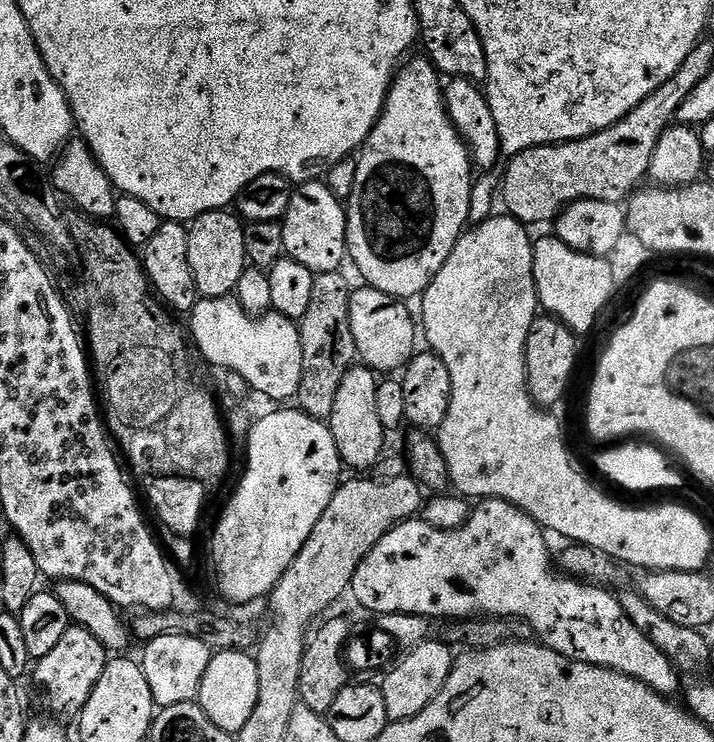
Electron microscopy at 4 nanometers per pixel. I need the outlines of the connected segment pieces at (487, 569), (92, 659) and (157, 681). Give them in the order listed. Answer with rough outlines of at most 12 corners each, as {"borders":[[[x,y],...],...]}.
{"borders":[[[505,500],[413,518],[350,592],[385,616],[525,620],[568,660],[675,697],[682,676],[607,587]],[[79,626],[35,661],[45,713],[79,717],[108,649]],[[170,633],[138,663],[157,709],[199,697],[213,649]]]}

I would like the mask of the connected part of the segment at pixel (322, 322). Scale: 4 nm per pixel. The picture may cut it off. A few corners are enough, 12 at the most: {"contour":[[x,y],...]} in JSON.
{"contour":[[321,272],[302,338],[300,411],[327,421],[357,363],[353,289]]}

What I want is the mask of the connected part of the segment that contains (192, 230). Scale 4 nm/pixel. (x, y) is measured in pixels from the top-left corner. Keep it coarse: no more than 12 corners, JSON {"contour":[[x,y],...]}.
{"contour":[[228,210],[187,225],[201,297],[230,296],[249,267],[244,224]]}

